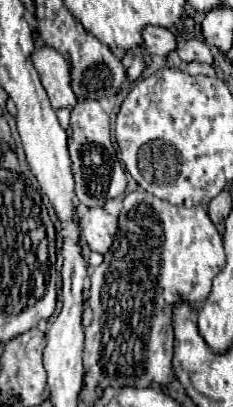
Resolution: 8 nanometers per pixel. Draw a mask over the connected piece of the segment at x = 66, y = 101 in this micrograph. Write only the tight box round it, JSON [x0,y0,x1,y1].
[31,48,77,110]

